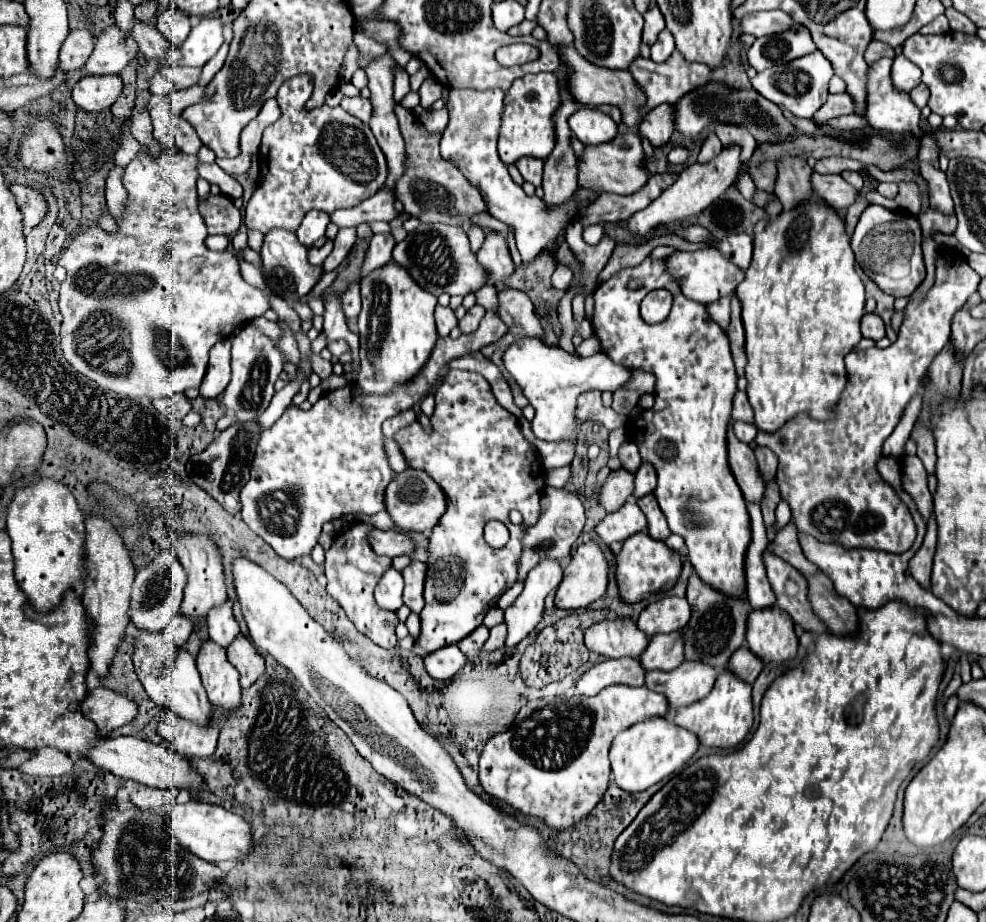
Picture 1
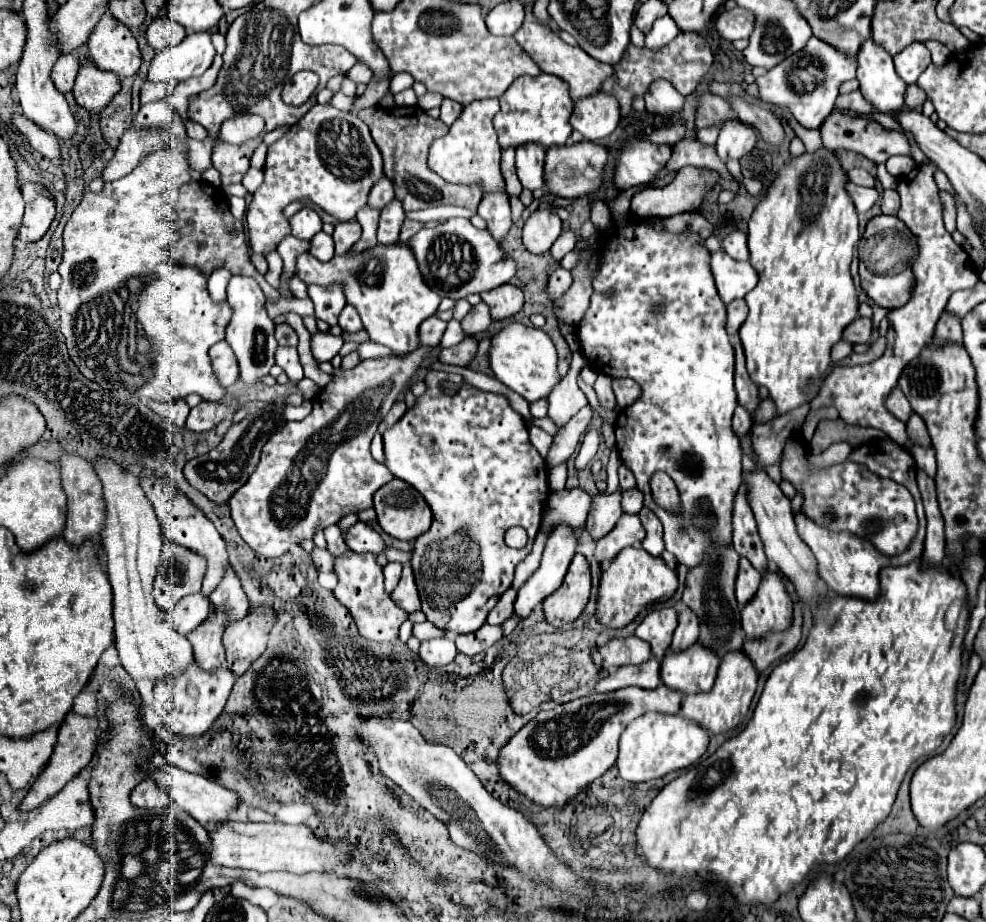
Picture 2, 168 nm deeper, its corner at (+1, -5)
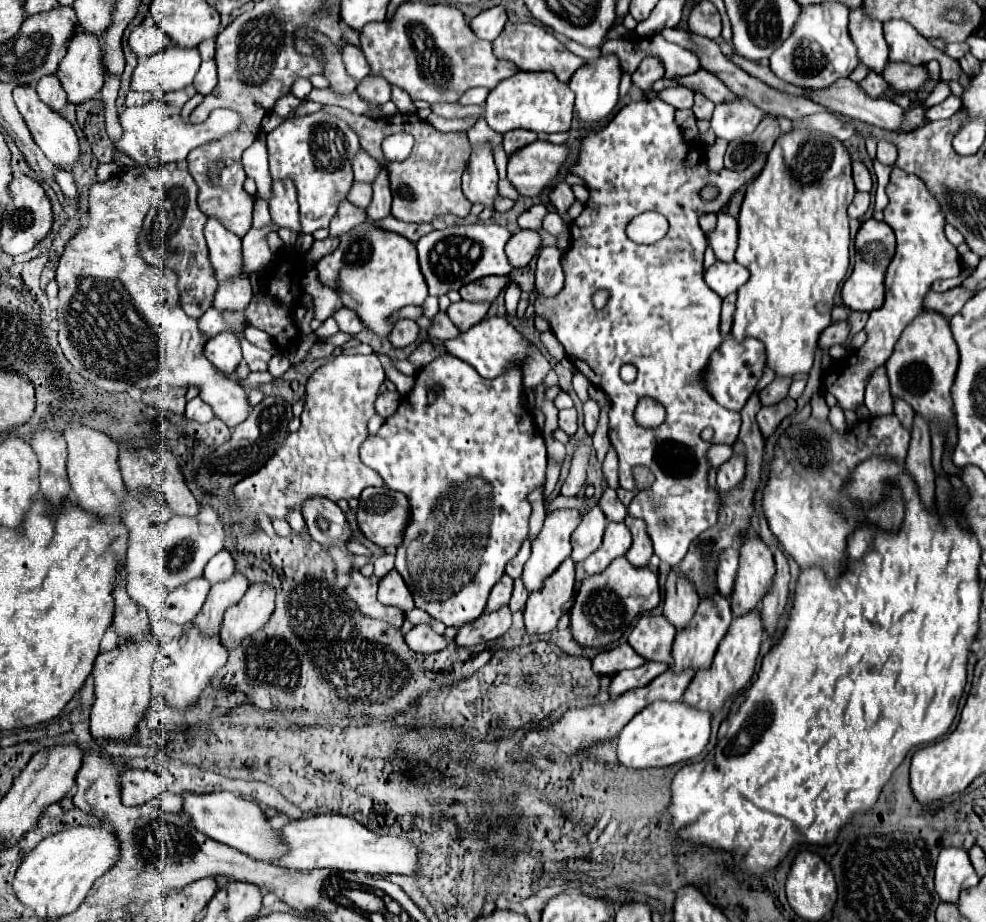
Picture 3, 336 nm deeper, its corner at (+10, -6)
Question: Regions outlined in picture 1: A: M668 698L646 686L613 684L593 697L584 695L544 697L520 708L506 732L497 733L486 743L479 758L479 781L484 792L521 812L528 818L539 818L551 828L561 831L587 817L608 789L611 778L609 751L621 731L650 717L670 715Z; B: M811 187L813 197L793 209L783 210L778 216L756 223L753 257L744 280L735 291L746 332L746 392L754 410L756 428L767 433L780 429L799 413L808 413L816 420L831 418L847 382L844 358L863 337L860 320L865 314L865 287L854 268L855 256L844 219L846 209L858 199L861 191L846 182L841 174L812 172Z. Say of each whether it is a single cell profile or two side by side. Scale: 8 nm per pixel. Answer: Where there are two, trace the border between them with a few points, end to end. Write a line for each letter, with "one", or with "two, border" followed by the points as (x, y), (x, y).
A: one
B: two, border (814, 193), (824, 198), (843, 215)

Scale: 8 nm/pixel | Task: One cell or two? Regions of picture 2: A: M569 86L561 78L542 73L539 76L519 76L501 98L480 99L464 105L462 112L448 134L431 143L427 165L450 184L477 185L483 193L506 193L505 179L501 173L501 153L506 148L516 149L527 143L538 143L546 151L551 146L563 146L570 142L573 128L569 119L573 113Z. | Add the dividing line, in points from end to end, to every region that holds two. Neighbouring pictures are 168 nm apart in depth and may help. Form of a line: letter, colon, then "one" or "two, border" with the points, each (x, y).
A: two, border (498, 99), (499, 109), (493, 115), (491, 121), (497, 134), (497, 143), (502, 149)

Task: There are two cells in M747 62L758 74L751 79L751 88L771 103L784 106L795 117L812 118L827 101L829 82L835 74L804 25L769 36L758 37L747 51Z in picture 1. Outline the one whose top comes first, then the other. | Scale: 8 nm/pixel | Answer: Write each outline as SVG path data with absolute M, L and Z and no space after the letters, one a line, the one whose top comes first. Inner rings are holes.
M797 24L783 32L758 37L747 51L747 62L761 72L774 65L788 64L813 50L817 50L817 46L810 32L804 25Z
M819 50L797 57L788 64L774 65L751 79L751 88L771 103L784 106L795 117L812 118L827 101L829 82L835 74L830 61Z

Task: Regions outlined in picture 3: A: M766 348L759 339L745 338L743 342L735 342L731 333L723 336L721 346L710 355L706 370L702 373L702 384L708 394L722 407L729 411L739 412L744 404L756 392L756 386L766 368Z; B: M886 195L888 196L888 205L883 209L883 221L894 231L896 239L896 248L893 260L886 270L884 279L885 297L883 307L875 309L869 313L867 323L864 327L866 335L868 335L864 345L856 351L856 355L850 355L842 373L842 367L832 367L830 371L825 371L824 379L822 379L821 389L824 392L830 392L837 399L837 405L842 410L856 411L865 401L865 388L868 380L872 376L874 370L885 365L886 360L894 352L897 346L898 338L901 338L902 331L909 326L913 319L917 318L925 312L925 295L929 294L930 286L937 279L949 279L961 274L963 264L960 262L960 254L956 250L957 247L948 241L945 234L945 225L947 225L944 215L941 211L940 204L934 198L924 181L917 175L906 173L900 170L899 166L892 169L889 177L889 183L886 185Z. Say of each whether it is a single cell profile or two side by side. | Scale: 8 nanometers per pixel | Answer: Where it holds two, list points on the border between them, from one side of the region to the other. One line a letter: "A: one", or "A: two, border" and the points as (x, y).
A: one
B: one

